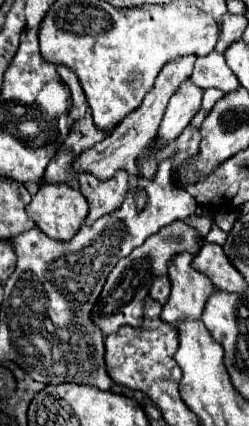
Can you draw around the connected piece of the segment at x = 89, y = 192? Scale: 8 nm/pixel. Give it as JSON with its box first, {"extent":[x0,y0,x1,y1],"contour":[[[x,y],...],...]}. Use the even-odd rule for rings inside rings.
{"extent":[79,170,129,222],"contour":[[[119,170],[111,180],[101,182],[93,178],[91,174],[81,174],[79,176],[79,190],[89,202],[89,216],[87,222],[99,220],[103,214],[113,214],[119,210],[123,204],[123,198],[127,196],[129,184],[127,184],[127,174]]]}

